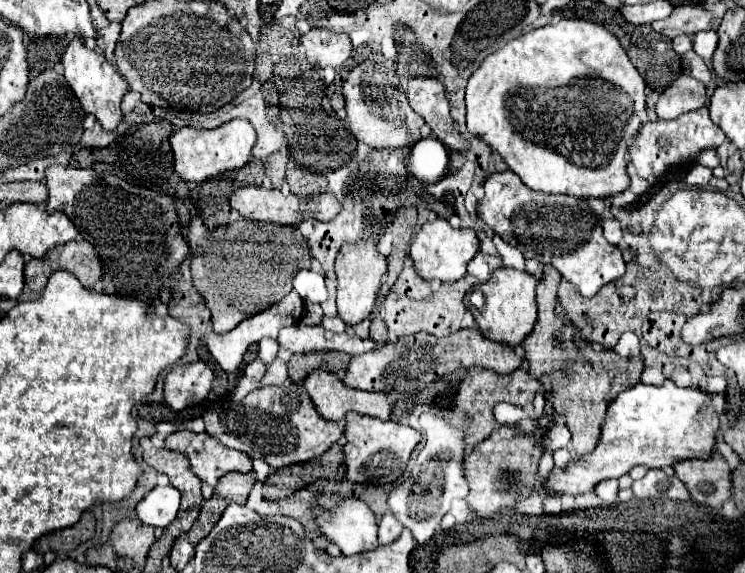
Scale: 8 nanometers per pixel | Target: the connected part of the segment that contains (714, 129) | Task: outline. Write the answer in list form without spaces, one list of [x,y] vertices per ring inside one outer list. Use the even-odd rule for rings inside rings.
[[[699,107],[691,113],[683,113],[683,117],[671,119],[671,121],[659,119],[653,123],[645,123],[641,127],[639,137],[631,145],[629,153],[631,153],[631,163],[639,171],[639,177],[643,177],[647,181],[657,181],[667,173],[669,165],[691,167],[703,149],[719,147],[723,141],[725,141],[725,137],[721,133],[721,129],[709,119],[709,109]]]

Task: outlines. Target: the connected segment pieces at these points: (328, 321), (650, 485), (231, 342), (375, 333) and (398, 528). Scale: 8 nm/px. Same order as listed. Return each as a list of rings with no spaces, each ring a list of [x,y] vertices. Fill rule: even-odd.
[[[324,316],[321,321],[321,326],[328,331],[334,333],[343,333],[346,329],[346,324],[338,317],[328,317]]]
[[[649,469],[647,475],[639,481],[633,481],[633,493],[639,499],[659,499],[667,497],[673,501],[689,501],[687,487],[679,477],[669,477],[661,469]]]
[[[291,291],[291,293],[285,295],[279,303],[271,305],[271,307],[265,309],[263,313],[257,313],[255,317],[249,317],[247,321],[243,321],[243,325],[237,325],[231,333],[225,333],[225,335],[207,333],[207,335],[205,335],[205,345],[207,345],[209,353],[213,355],[213,359],[219,363],[219,367],[221,367],[223,371],[227,371],[227,373],[233,373],[233,371],[237,371],[237,367],[241,365],[241,359],[243,359],[243,355],[245,355],[245,351],[247,351],[247,347],[249,347],[251,343],[257,343],[257,341],[261,341],[263,337],[273,337],[273,339],[277,339],[277,335],[279,335],[279,331],[281,331],[283,327],[293,325],[293,323],[297,323],[297,321],[301,319],[301,315],[303,315],[303,305],[305,305],[303,299],[301,299],[295,291]]]
[[[374,317],[370,325],[370,337],[379,343],[387,340],[387,327],[380,317]]]
[[[387,511],[381,519],[379,519],[379,543],[381,545],[389,545],[393,543],[403,531],[403,525],[399,525],[399,521],[395,521],[395,515],[391,511]]]

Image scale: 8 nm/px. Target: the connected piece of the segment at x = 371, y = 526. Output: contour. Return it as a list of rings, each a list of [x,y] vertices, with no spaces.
[[[345,499],[337,511],[319,511],[317,523],[323,535],[337,543],[343,555],[373,551],[377,543],[377,519],[371,509],[359,499]]]

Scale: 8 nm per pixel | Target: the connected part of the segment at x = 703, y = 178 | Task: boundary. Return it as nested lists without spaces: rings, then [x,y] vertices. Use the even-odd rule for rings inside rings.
[[[693,165],[685,177],[687,185],[691,185],[691,187],[707,187],[709,179],[711,179],[711,169],[707,169],[703,165]]]

